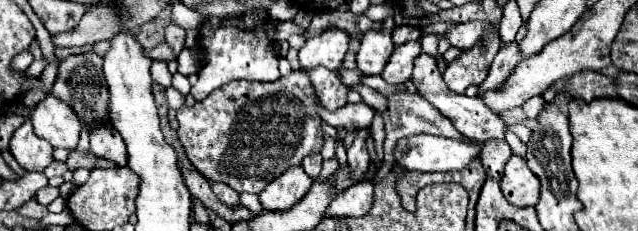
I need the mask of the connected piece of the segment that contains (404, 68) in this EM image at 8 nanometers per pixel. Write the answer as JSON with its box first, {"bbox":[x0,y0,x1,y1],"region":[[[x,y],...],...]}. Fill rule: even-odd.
{"bbox":[381,42,421,84],"region":[[[405,42],[403,46],[395,48],[387,66],[381,72],[381,78],[389,84],[407,82],[413,72],[413,60],[415,60],[415,56],[419,56],[419,52],[421,52],[419,42]]]}

